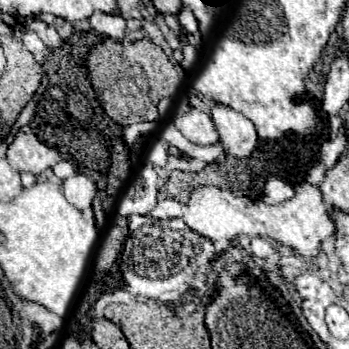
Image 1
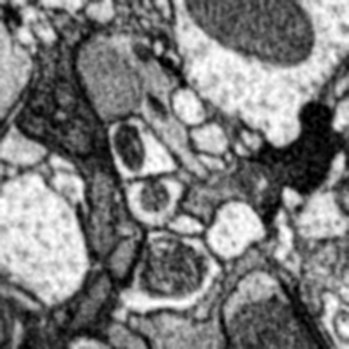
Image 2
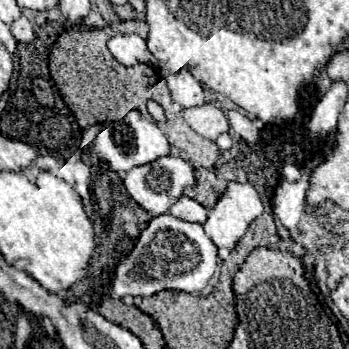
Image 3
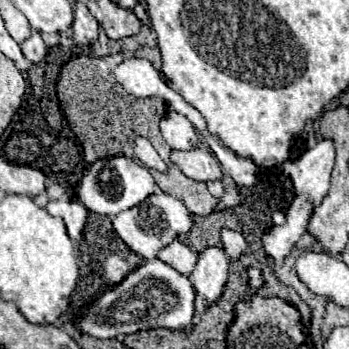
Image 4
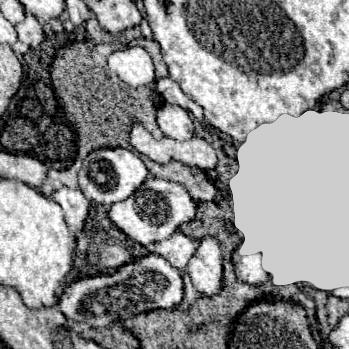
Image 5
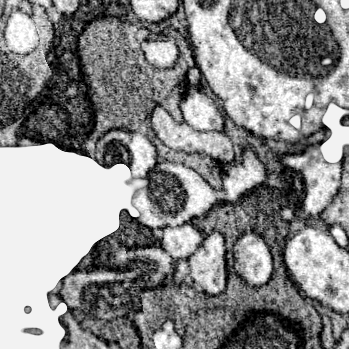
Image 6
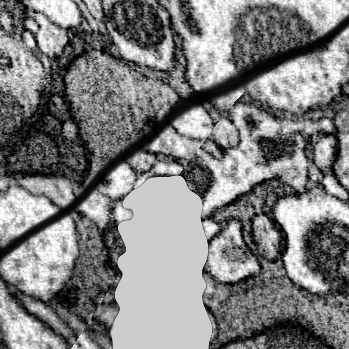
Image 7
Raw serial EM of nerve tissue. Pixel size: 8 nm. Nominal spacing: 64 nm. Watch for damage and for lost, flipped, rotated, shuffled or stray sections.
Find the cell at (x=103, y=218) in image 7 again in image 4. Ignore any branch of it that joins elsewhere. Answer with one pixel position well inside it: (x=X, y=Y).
(x=75, y=215)

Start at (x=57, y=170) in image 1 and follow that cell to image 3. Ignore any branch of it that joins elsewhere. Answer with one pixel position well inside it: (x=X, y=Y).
(x=46, y=163)

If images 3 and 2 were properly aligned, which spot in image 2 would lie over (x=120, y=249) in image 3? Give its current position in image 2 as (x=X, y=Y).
(x=118, y=265)

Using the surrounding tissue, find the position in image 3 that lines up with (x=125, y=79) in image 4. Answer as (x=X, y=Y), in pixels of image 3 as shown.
(x=115, y=52)

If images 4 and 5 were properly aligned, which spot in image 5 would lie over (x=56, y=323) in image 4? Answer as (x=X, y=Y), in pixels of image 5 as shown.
(x=53, y=308)

